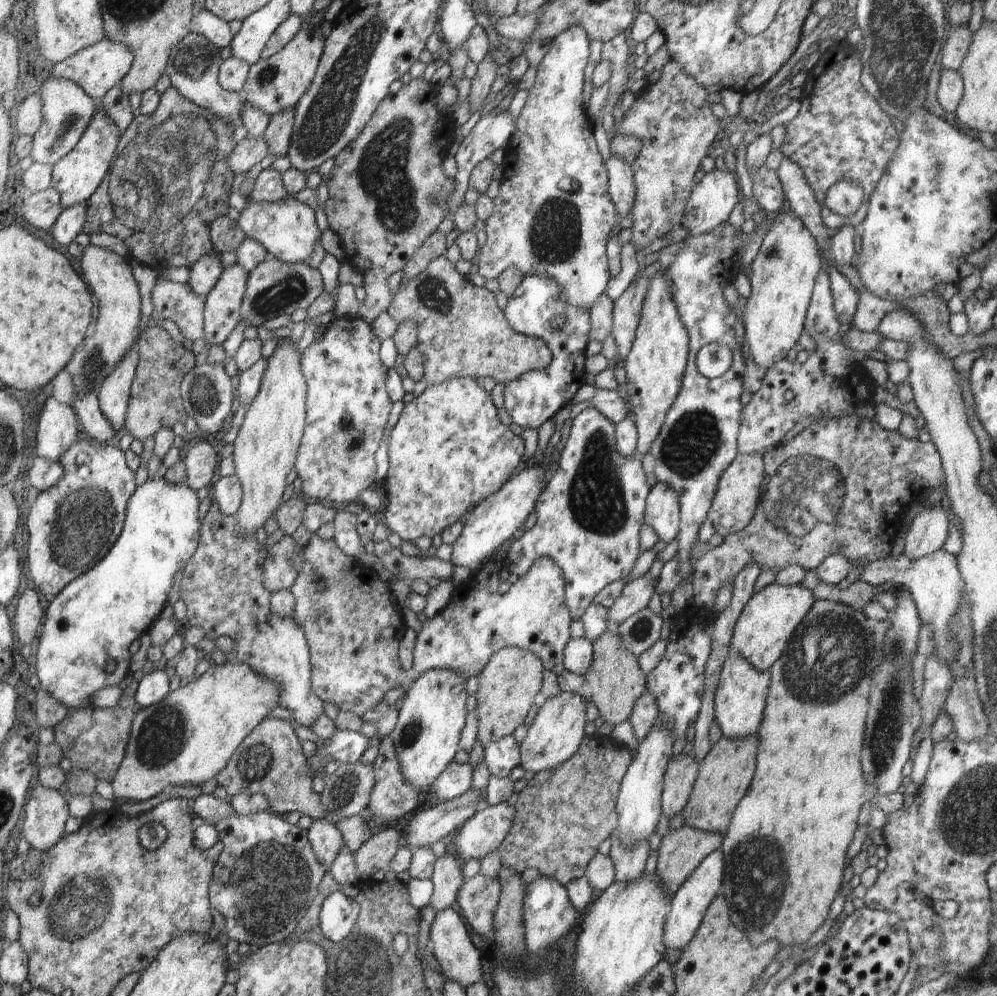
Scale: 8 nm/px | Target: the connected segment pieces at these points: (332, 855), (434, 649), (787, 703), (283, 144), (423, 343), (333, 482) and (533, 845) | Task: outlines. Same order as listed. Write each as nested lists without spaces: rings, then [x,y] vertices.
[[[314,819],[307,831],[312,850],[328,873],[346,839],[328,819]]]
[[[488,555],[482,566],[452,591],[450,602],[431,619],[421,624],[416,635],[413,651],[413,669],[420,675],[430,669],[450,669],[460,671],[467,678],[479,676],[490,657],[505,646],[531,650],[542,661],[545,669],[560,674],[563,665],[563,650],[570,638],[570,623],[573,621],[565,603],[565,576],[563,570],[551,558],[537,558],[526,574],[520,575],[512,583],[509,591],[501,595],[496,590],[500,583],[498,575],[506,568],[506,560],[495,561]]]
[[[818,599],[796,627],[795,633],[787,642],[787,648],[784,649],[783,655],[768,670],[771,683],[769,684],[765,713],[757,732],[759,749],[756,757],[756,774],[754,774],[754,780],[752,780],[748,794],[744,795],[732,813],[729,827],[723,834],[723,843],[720,848],[724,853],[724,876],[721,892],[729,908],[730,920],[736,928],[739,928],[749,938],[755,947],[768,941],[776,941],[780,946],[779,950],[785,946],[792,948],[792,951],[801,950],[802,944],[808,942],[810,936],[824,924],[824,920],[830,914],[830,905],[843,886],[841,882],[842,873],[845,869],[846,850],[848,850],[854,831],[858,827],[858,812],[866,800],[867,789],[864,790],[864,786],[867,786],[867,780],[864,778],[864,771],[862,770],[860,750],[864,746],[864,720],[866,720],[866,712],[869,709],[868,690],[870,690],[872,682],[871,675],[879,662],[875,658],[877,653],[873,630],[870,629],[867,622],[868,618],[862,611],[854,610],[848,605],[834,600]]]
[[[294,108],[281,110],[269,118],[269,123],[263,136],[269,146],[269,153],[277,156],[286,156],[294,119]]]
[[[445,256],[435,258],[424,272],[393,293],[388,314],[398,325],[404,321],[417,322],[415,347],[423,356],[422,379],[427,386],[460,377],[481,381],[486,376],[506,384],[525,372],[547,367],[552,360],[548,345],[517,333],[508,324],[505,312],[496,304],[495,293],[472,284]]]
[[[356,315],[343,317],[335,317],[328,325],[326,332],[322,333],[320,338],[316,338],[313,342],[301,353],[301,369],[307,384],[307,399],[305,412],[305,427],[302,440],[297,452],[295,467],[298,476],[302,478],[302,496],[308,501],[318,500],[334,507],[344,507],[352,501],[360,502],[359,496],[362,490],[370,488],[377,480],[377,466],[375,461],[375,452],[378,450],[379,444],[383,439],[383,430],[387,424],[388,414],[393,402],[387,393],[387,372],[388,369],[382,364],[379,357],[379,346],[381,340],[378,339],[372,332],[372,326],[361,317]]]
[[[589,732],[572,758],[556,768],[536,773],[513,805],[516,809],[515,821],[496,851],[501,864],[512,867],[517,873],[524,872],[526,868],[536,868],[540,875],[552,877],[562,886],[566,886],[571,880],[584,877],[588,863],[598,853],[600,844],[618,828],[616,799],[632,761],[632,753],[627,746],[619,741],[604,740]]]

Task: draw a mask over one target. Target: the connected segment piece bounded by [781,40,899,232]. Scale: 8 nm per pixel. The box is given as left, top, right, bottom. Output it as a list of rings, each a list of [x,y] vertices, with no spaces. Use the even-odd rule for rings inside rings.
[[[846,40],[834,44],[828,52],[822,53],[818,63],[805,74],[800,110],[793,120],[785,124],[786,134],[781,144],[783,156],[793,160],[804,173],[807,183],[815,194],[815,199],[821,206],[823,223],[832,232],[837,231],[841,226],[856,226],[863,222],[867,215],[869,198],[899,145],[899,133],[894,129],[889,114],[880,108],[874,97],[870,96],[862,86],[861,72],[860,52],[855,46],[846,44]],[[840,181],[852,181],[863,188],[862,204],[854,214],[839,215],[824,205],[828,189]]]

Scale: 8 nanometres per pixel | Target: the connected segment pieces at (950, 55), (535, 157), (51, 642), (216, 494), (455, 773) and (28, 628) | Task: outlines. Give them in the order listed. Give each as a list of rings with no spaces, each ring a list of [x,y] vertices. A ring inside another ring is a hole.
[[[966,23],[952,28],[941,48],[944,69],[959,70],[964,57],[967,55],[972,37],[973,33],[970,30],[970,26]]]
[[[570,27],[560,40],[550,42],[548,52],[537,64],[534,85],[515,120],[516,128],[505,150],[503,178],[494,210],[485,220],[487,239],[476,256],[479,274],[486,280],[497,279],[508,267],[518,267],[526,275],[553,278],[566,302],[590,310],[605,292],[611,279],[605,251],[617,210],[608,192],[605,162],[594,141],[594,126],[584,106],[584,70],[590,56],[586,31]]]
[[[158,477],[148,479],[136,487],[134,494],[128,499],[124,526],[118,540],[96,566],[70,581],[48,607],[36,652],[37,663],[32,672],[36,687],[47,690],[69,709],[77,709],[92,705],[94,692],[106,686],[118,686],[124,680],[130,672],[130,644],[138,640],[159,618],[174,584],[174,574],[188,564],[198,548],[200,503],[196,492],[186,481],[169,483],[163,477]],[[108,660],[114,660],[117,664],[116,671],[112,674],[107,674],[105,670]]]
[[[232,474],[229,477],[217,476],[210,486],[212,500],[225,515],[238,512],[243,499],[243,488],[240,479]]]
[[[452,761],[438,776],[431,786],[430,794],[441,801],[448,802],[462,796],[472,787],[472,772],[470,763],[460,764]]]
[[[24,590],[14,612],[14,630],[18,634],[19,641],[26,646],[36,640],[36,630],[42,622],[44,610],[40,605],[40,598],[34,590]]]

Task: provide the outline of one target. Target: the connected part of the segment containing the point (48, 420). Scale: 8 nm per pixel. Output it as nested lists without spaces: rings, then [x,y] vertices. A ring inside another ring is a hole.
[[[53,396],[36,414],[36,423],[37,454],[52,462],[59,462],[60,455],[82,435],[73,407]]]

